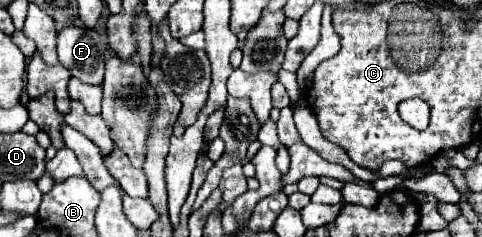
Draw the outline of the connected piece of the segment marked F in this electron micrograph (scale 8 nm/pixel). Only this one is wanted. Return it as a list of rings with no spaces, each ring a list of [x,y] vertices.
[[[64,27],[58,33],[58,59],[72,77],[82,83],[100,85],[104,79],[106,45],[94,29]]]

